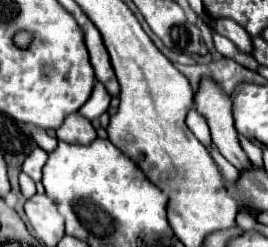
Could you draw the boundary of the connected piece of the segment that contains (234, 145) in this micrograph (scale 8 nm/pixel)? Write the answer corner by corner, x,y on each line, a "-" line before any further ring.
202,78
198,90
194,92
194,106
208,122
212,142
220,154
238,168
242,158
248,158
238,142
238,134
232,118
232,100
212,78

